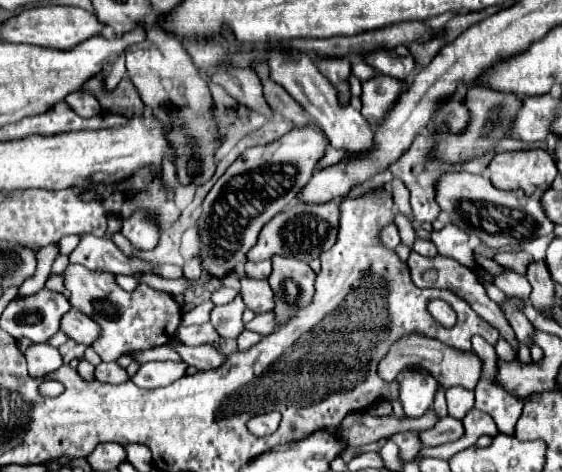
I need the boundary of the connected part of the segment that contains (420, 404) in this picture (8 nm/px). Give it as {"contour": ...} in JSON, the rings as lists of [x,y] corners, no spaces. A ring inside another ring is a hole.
{"contour":[[[409,366],[397,376],[397,384],[399,384],[399,400],[407,416],[419,418],[431,408],[437,390],[437,380],[433,376],[421,374],[413,366]]]}

